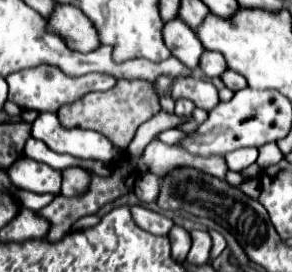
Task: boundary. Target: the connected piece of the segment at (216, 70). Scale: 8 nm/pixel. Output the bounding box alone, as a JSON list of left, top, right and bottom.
[199,51,227,77]

